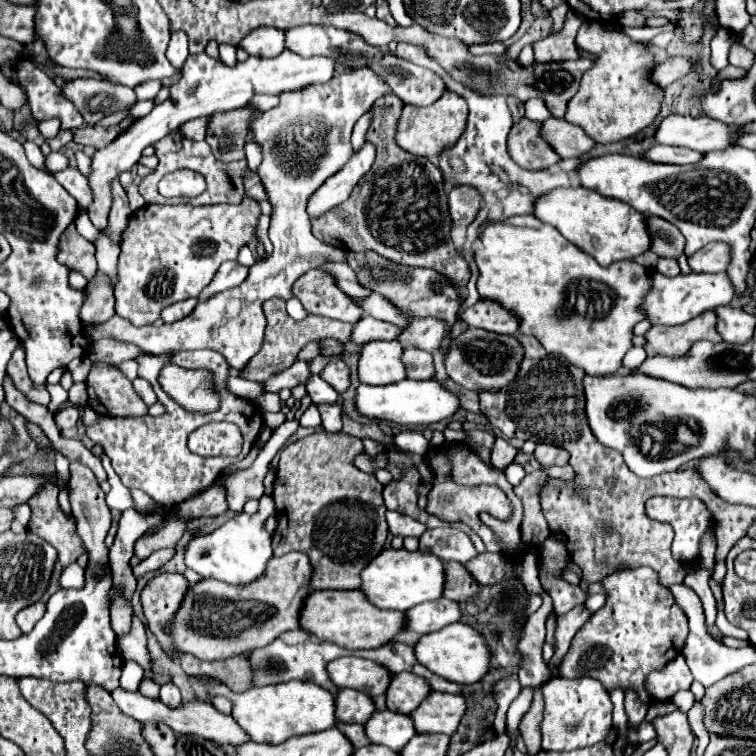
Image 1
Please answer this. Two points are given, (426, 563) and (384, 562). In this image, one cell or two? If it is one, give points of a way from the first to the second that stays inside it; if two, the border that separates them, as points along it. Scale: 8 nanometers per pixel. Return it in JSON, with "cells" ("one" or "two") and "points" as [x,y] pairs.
{"cells":"one","points":[[405,572]]}

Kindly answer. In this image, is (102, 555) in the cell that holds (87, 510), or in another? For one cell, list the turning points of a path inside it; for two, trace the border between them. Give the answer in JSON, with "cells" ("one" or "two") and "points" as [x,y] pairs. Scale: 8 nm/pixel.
{"cells":"one","points":[[96,534]]}

